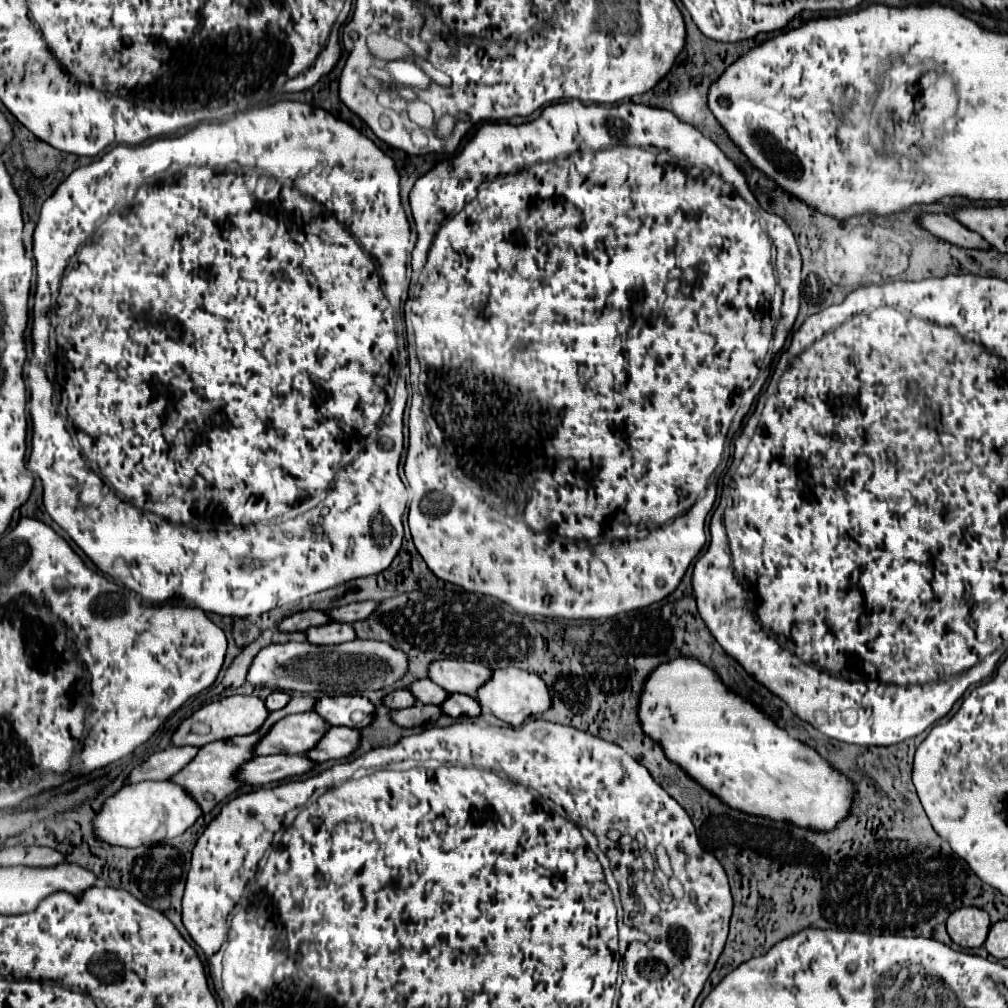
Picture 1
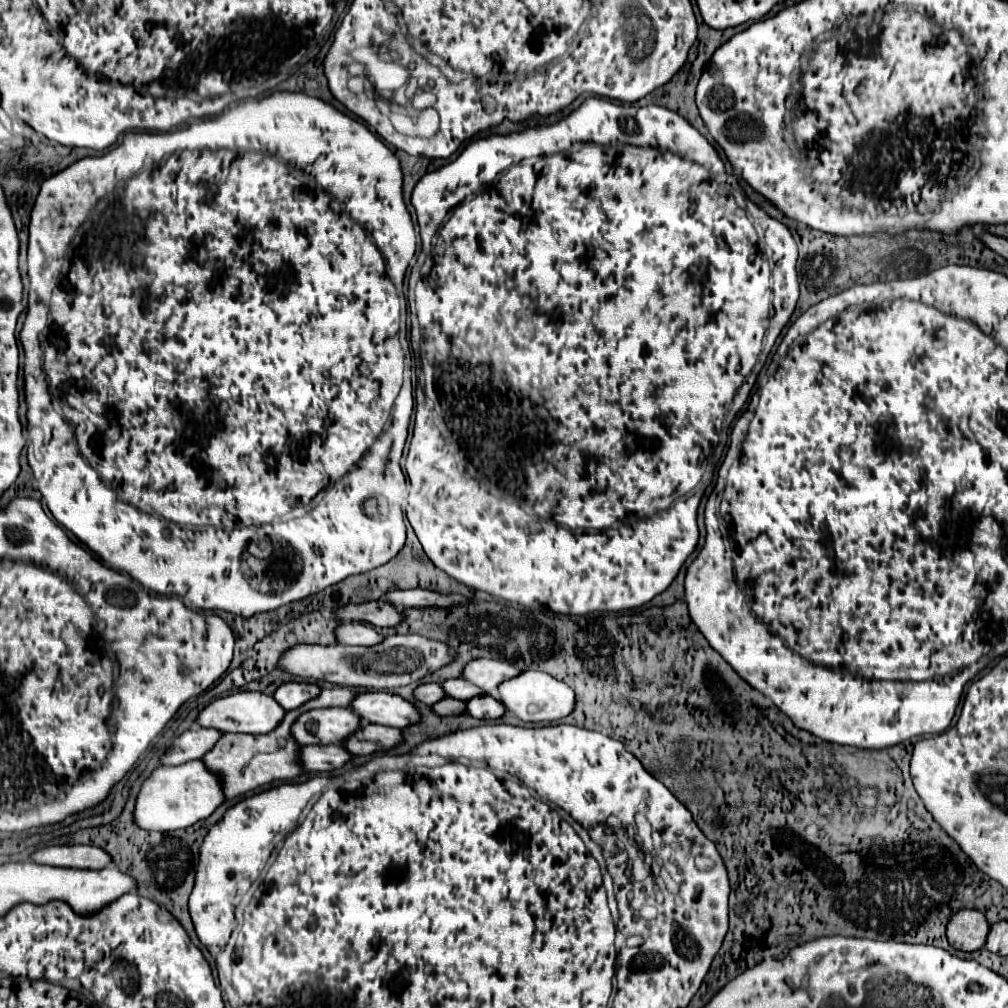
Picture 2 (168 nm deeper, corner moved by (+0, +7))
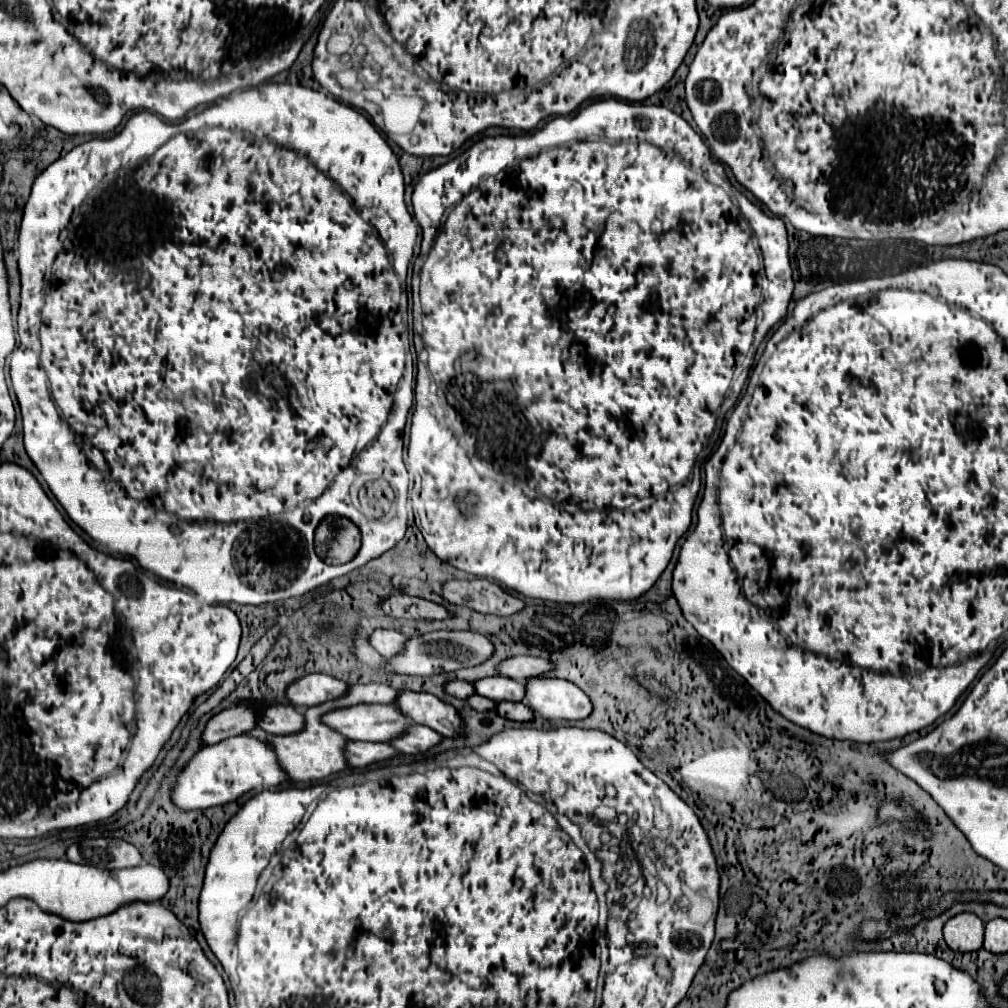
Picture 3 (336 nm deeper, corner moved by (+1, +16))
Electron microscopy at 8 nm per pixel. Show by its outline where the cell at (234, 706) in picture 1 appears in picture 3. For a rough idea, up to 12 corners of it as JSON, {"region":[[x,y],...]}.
{"region":[[269,706],[259,728],[273,736],[297,734],[305,718],[295,706]]}

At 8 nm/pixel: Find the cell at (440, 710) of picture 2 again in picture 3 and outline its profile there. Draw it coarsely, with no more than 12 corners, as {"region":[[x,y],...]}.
{"region":[[479,694],[467,698],[467,702],[479,710],[495,710],[497,702],[479,696]]}

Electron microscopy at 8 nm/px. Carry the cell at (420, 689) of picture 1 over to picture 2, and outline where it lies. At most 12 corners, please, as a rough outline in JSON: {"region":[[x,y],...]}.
{"region":[[448,679],[440,683],[448,697],[472,699],[482,689],[464,681]]}

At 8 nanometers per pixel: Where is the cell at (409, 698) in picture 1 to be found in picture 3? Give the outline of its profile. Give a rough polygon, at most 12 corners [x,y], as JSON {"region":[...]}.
{"region":[[453,680],[447,692],[455,698],[469,698],[475,694],[471,682]]}

